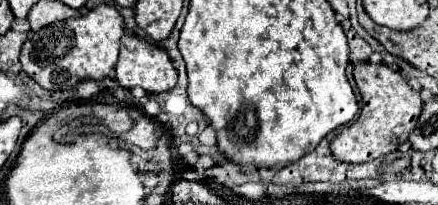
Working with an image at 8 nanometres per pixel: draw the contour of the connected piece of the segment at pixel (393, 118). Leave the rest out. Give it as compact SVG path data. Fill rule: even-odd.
M360 63L354 65L354 79L362 97L362 107L356 121L344 127L330 143L334 157L342 163L368 163L396 151L402 143L408 141L408 135L414 131L418 117L422 113L420 93L414 91L400 71L390 69L388 65Z

